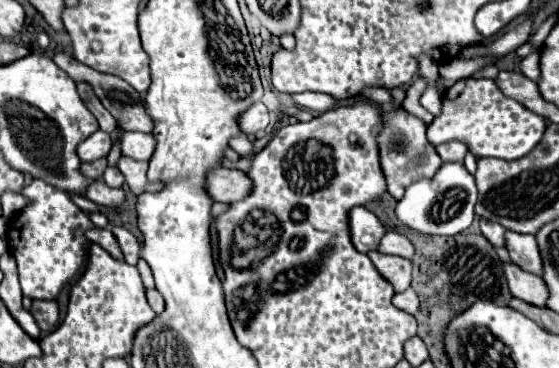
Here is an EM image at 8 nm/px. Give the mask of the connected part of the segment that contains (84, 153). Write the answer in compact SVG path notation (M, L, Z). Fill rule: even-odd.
M97 130L77 146L77 156L81 158L81 162L93 162L97 158L105 158L109 150L111 150L109 134L103 130Z

